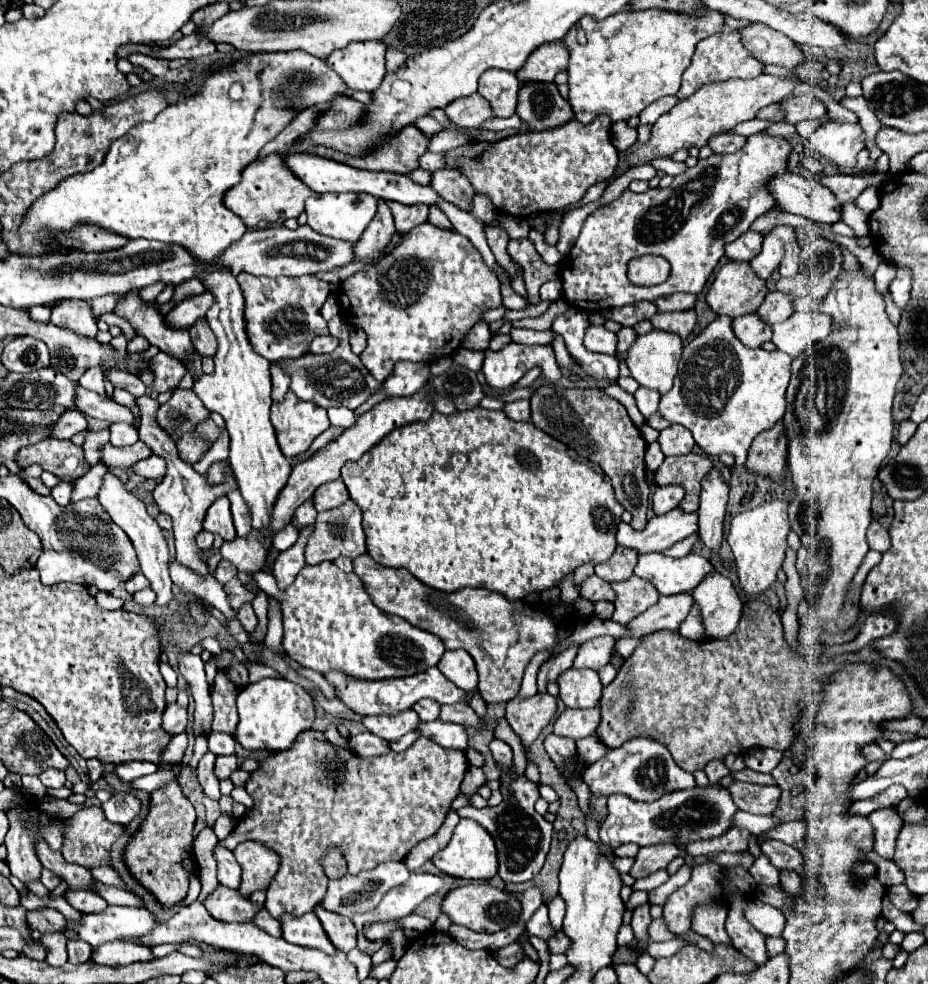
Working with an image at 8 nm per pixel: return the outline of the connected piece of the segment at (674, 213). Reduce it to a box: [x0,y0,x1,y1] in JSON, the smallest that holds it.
[561,133,791,313]

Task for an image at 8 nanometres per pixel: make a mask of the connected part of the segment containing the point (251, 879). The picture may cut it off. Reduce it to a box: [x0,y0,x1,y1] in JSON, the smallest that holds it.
[235,841,279,895]

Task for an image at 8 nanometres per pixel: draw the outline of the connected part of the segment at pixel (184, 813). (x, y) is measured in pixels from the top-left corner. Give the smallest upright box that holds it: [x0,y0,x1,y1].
[123,779,195,907]

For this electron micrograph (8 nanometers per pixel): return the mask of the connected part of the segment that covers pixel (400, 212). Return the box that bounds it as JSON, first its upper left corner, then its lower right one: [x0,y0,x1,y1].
[387,201,429,233]

